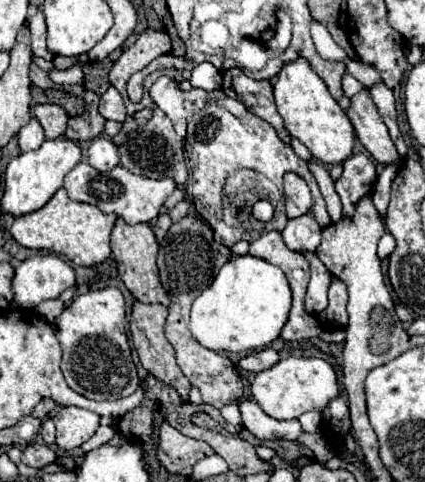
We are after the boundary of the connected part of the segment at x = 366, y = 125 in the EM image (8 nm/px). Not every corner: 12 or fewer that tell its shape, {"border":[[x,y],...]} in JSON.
{"border":[[367,87],[347,115],[375,161],[401,165]]}

